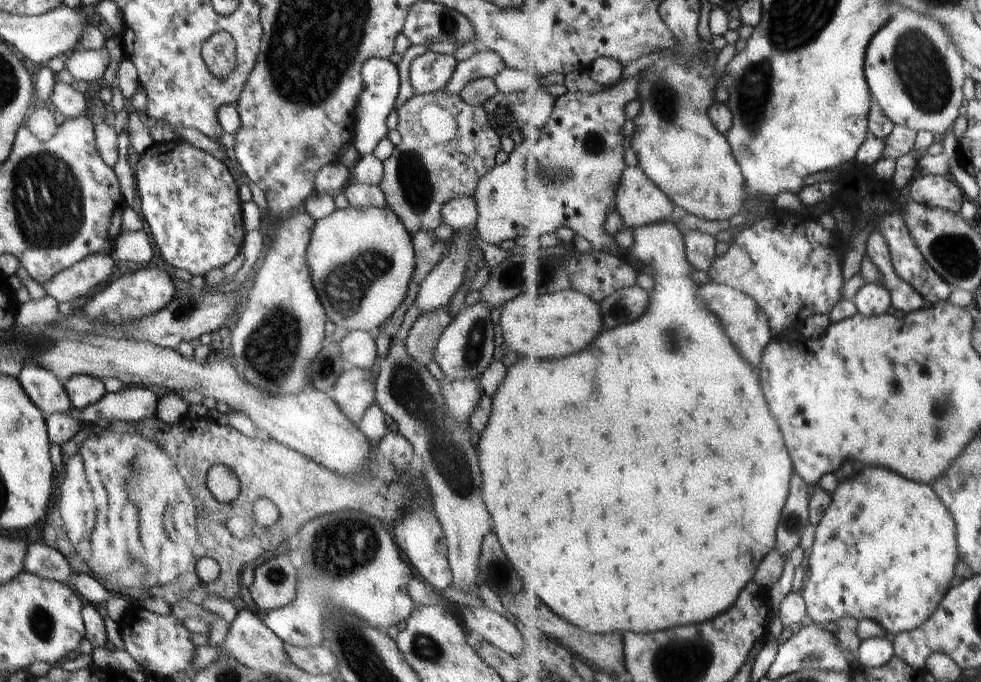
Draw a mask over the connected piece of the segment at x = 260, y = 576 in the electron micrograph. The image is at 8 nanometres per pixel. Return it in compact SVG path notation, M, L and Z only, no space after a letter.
M286 554L276 556L266 560L253 570L254 580L250 588L244 590L247 596L251 596L252 600L264 610L284 608L296 598L297 571Z

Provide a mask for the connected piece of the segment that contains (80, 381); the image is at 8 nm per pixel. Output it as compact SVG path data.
M90 375L72 376L63 385L68 398L71 398L72 406L80 410L98 402L107 393L104 383L99 378Z

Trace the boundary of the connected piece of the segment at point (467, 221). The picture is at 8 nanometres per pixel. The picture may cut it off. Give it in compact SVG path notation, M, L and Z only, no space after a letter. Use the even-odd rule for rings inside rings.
M458 196L442 207L442 222L452 230L475 227L478 218L476 202L471 196Z

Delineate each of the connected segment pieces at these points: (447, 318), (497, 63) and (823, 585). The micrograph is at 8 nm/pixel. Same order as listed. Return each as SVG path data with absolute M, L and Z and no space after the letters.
M447 307L419 314L406 337L406 352L416 362L426 366L430 360L433 360L433 354L442 331L454 317L450 315Z
M492 50L476 52L468 59L459 62L452 73L452 78L445 86L448 93L459 95L462 88L473 80L486 77L493 79L506 68L504 60Z
M865 468L862 472L855 472L850 478L841 482L839 490L833 495L831 507L828 508L827 515L824 516L824 520L820 523L817 531L816 544L807 564L808 581L802 592L808 605L809 620L823 625L829 622L838 622L844 618L868 619L877 622L892 635L922 628L936 614L940 604L944 602L953 588L952 584L956 580L956 568L959 567L962 559L963 557L960 556L959 525L956 524L952 510L948 508L946 502L942 502L942 498L935 488L919 481L910 480L910 478L894 472L892 469Z

